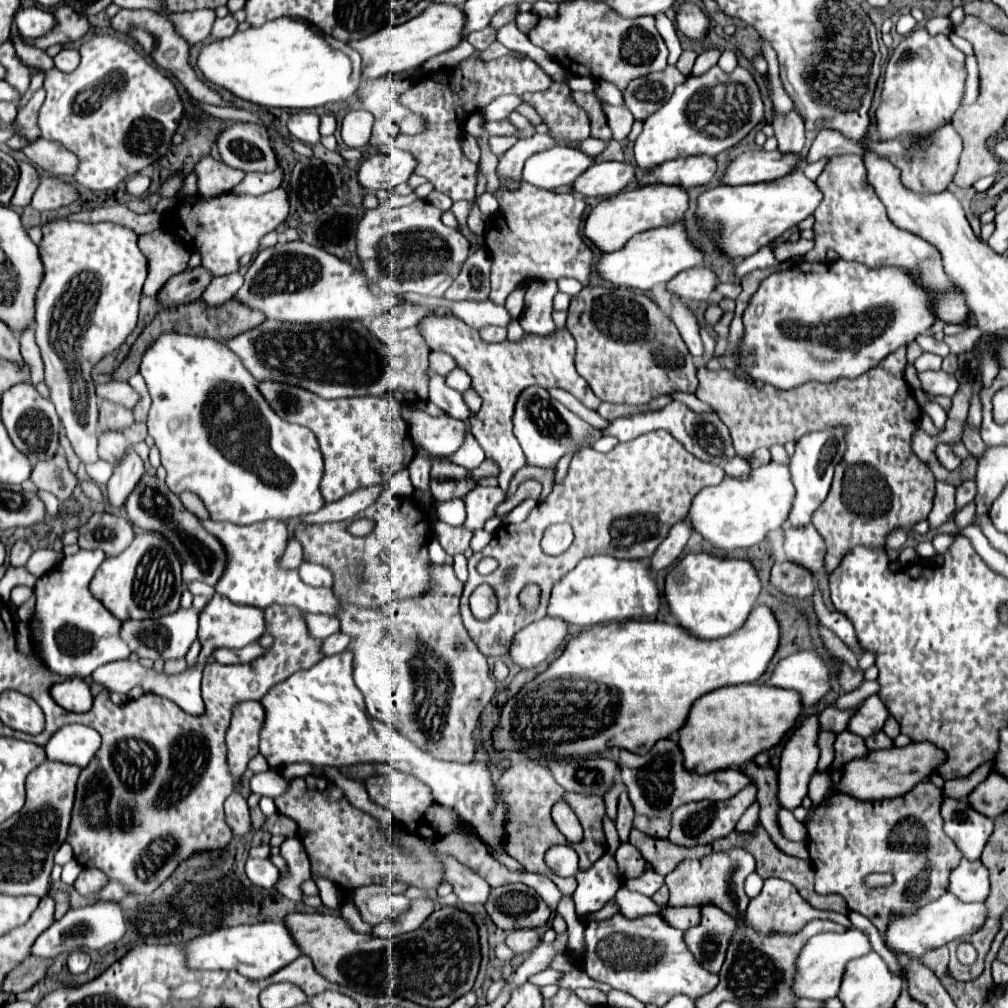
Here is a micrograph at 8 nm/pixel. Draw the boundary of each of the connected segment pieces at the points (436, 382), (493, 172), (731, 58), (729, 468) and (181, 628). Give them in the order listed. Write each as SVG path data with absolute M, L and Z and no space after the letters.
M429 371L429 401L435 403L437 407L441 407L447 415L451 415L459 421L465 421L469 425L471 409L463 401L461 393L457 393L455 389L449 389L445 385L445 379L433 371Z
M481 147L481 161L479 161L479 171L481 175L485 175L487 179L487 185L485 185L485 191L495 195L497 193L497 187L501 187L501 181L497 177L497 157L491 153L489 147Z
M723 51L719 63L717 63L725 73L731 73L735 67L737 67L737 57L733 51Z
M733 457L731 461L727 461L723 465L723 469L725 469L727 477L747 477L747 473L751 473L749 463L745 459L741 459L741 457Z
M179 609L171 615L159 617L159 619L147 619L147 621L123 621L121 637L127 641L129 649L137 653L139 657L151 659L151 661L169 661L169 659L181 659L187 655L191 643L197 639L197 611L195 609Z

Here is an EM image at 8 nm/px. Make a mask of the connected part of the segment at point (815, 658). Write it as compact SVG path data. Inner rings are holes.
M799 651L779 661L769 685L801 693L803 707L811 707L829 691L829 669L815 651Z

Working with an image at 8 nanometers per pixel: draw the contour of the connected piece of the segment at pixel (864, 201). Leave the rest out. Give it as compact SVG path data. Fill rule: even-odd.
M843 155L827 161L815 185L823 193L823 201L815 209L815 247L805 255L811 263L823 263L825 251L833 249L845 261L857 261L871 269L901 267L919 287L931 297L931 313L947 325L967 325L971 309L965 303L965 293L947 277L941 263L941 253L921 237L895 227L875 189L867 183L867 171L859 155Z

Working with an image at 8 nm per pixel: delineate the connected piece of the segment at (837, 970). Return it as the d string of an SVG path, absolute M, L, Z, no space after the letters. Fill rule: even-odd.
M855 927L847 929L845 933L819 933L811 937L807 945L801 949L795 963L795 985L791 989L795 989L797 997L827 1001L839 993L845 963L849 959L867 955L869 951L871 951L871 945L869 945L867 935Z

